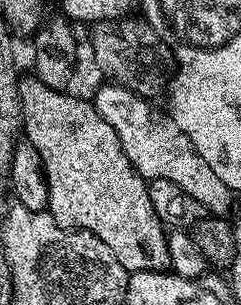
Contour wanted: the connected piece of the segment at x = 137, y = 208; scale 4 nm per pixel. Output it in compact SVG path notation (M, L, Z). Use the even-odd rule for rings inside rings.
M32 73L23 76L20 79L20 118L22 120L22 135L27 142L34 145L34 149L38 149L38 157L42 157L42 165L44 166L44 176L48 182L48 214L54 217L54 221L59 227L69 229L79 229L87 234L98 237L98 241L102 241L110 249L110 253L114 253L114 257L118 257L118 261L124 266L128 272L134 271L168 271L171 268L170 249L168 248L169 232L166 230L162 220L158 217L158 213L154 213L154 205L150 205L150 193L148 192L148 183L134 169L134 165L130 165L130 157L126 157L126 153L122 149L122 141L118 141L118 133L114 133L114 129L110 127L110 122L106 121L102 114L99 113L95 104L88 99L79 99L76 95L70 95L67 90L55 91L49 85L44 85L42 81L36 79Z

